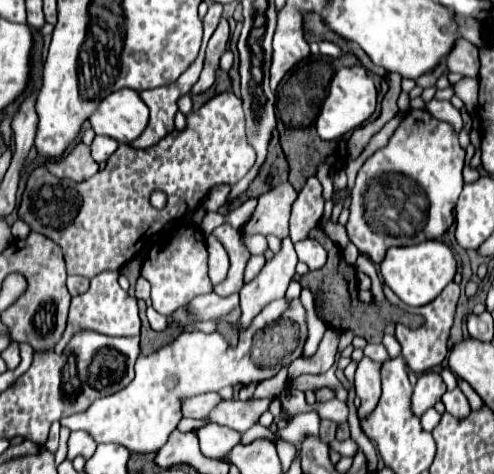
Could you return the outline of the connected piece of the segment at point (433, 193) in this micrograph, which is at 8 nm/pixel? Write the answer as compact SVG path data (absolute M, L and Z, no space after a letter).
M410 109L404 113L404 119L398 125L398 129L392 133L388 145L378 149L374 155L370 155L364 167L360 167L352 189L346 233L360 251L355 263L356 270L364 272L371 278L374 302L381 303L385 297L378 270L372 261L380 263L386 249L394 245L418 245L428 239L438 239L454 223L454 207L464 185L462 179L464 161L466 161L466 151L460 147L458 135L450 123L432 117L426 109Z

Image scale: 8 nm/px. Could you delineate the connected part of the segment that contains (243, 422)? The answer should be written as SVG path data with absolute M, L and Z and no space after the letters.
M222 399L218 407L206 417L208 421L216 421L220 425L228 425L240 433L258 423L260 415L270 407L270 399Z

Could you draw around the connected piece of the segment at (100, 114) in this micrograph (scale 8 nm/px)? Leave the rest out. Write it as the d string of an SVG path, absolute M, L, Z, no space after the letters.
M120 89L102 99L88 121L96 135L108 135L118 143L130 143L146 129L148 107L134 89Z

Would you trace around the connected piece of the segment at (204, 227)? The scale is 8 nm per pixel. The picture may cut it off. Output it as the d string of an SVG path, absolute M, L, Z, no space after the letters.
M218 211L207 212L199 225L199 229L202 231L203 235L207 237L215 228L222 224L224 224L224 217L222 217Z

